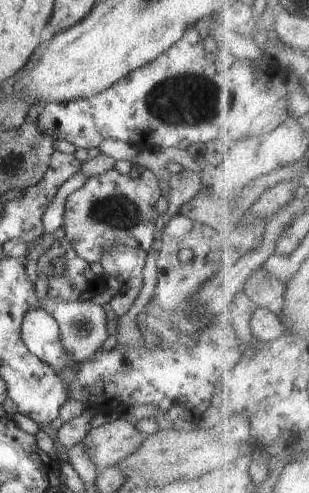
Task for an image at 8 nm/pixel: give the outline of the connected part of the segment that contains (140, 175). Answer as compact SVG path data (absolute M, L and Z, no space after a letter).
M133 165L128 174L110 169L90 177L66 199L61 226L65 230L64 238L88 263L100 262L102 252L115 245L149 251L155 240L155 221L160 214L155 203L163 191L153 172L140 165Z

